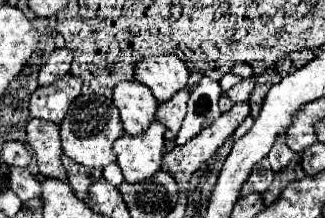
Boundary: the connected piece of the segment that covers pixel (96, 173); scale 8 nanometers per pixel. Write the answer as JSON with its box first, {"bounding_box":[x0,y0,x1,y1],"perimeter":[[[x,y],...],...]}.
{"bounding_box":[62,155,102,201],"perimeter":[[[62,155],[62,165],[68,175],[68,185],[72,185],[72,191],[76,197],[88,201],[88,187],[102,179],[102,169],[100,167],[84,167],[74,161],[70,161],[66,155]]]}

